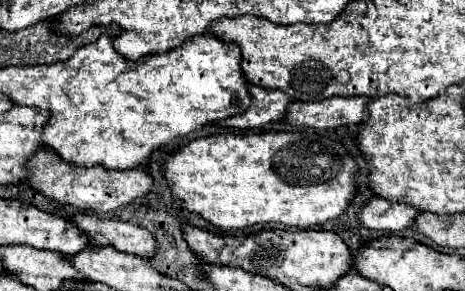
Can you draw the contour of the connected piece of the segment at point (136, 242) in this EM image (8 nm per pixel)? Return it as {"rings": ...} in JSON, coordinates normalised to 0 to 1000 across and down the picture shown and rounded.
{"rings":[[[163,735],[151,749],[151,763],[163,770],[198,838],[211,838],[211,845],[241,838],[254,866],[297,873],[314,887],[331,873],[331,852],[335,852],[331,811],[280,763],[215,756],[189,735]]]}

